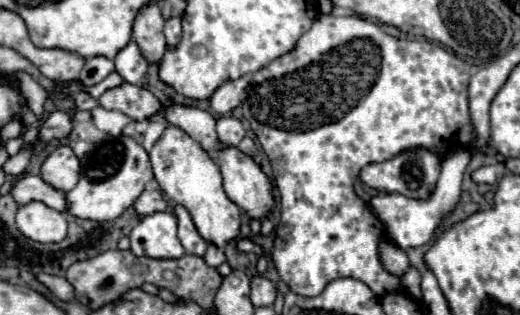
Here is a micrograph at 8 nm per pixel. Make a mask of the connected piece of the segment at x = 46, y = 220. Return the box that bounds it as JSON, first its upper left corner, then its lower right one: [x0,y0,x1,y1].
[16,201,66,243]

